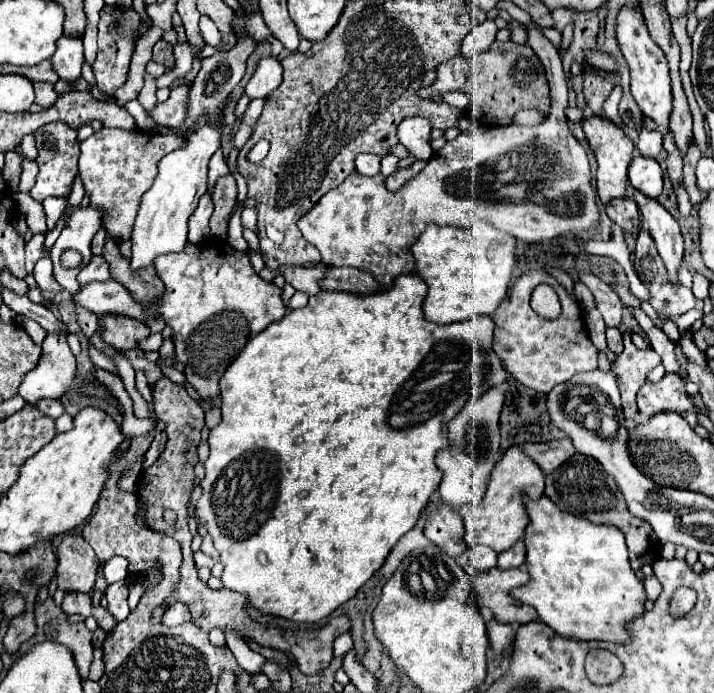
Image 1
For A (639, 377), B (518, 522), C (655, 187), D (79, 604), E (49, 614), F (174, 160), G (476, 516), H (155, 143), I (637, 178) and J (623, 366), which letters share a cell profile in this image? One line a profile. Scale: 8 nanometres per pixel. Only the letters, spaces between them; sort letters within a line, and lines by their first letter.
A J
B G
C I
D
E
F
H

